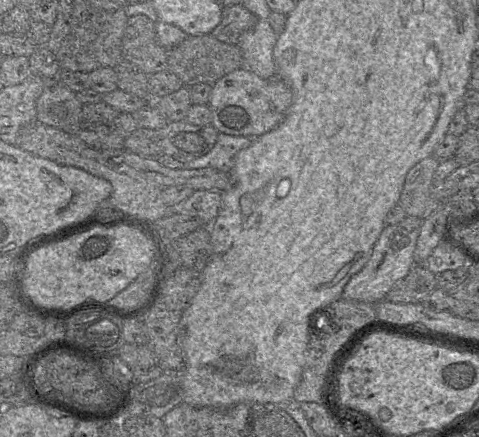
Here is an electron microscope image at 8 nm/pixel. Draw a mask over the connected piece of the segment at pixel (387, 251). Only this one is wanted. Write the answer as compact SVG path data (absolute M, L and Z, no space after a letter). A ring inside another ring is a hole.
M406 216L400 223L386 225L375 243L370 259L365 266L350 278L343 289L342 299L377 304L386 299L392 287L405 278L414 265L414 251L422 221Z

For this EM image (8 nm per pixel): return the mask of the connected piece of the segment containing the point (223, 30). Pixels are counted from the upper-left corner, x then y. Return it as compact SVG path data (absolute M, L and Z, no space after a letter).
M242 3L223 6L222 20L213 29L211 35L219 41L236 44L239 36L253 28L256 23L256 15L247 10Z

